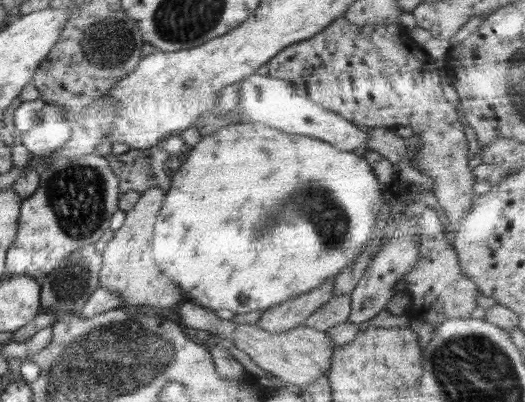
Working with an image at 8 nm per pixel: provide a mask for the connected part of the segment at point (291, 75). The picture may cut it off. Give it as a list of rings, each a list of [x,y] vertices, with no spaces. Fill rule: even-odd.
[[[342,16],[314,37],[284,47],[266,64],[269,76],[292,83],[295,89],[305,93],[313,103],[334,111],[356,126],[390,129],[411,127],[414,133],[421,136],[413,167],[433,180],[434,195],[439,202],[440,211],[445,215],[449,229],[455,230],[474,200],[473,163],[467,159],[469,150],[472,149],[467,145],[457,111],[443,97],[441,77],[437,75],[434,60],[423,53],[423,48],[412,40],[400,24],[355,25]]]

